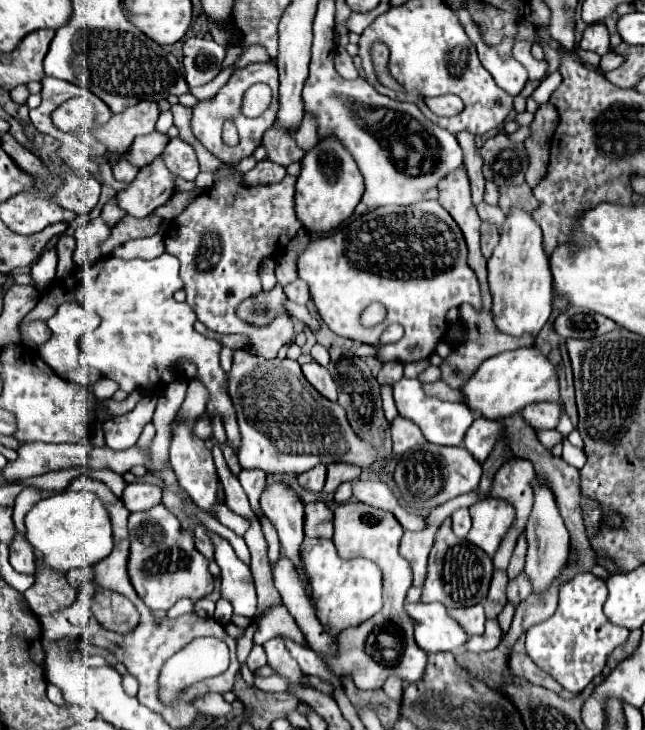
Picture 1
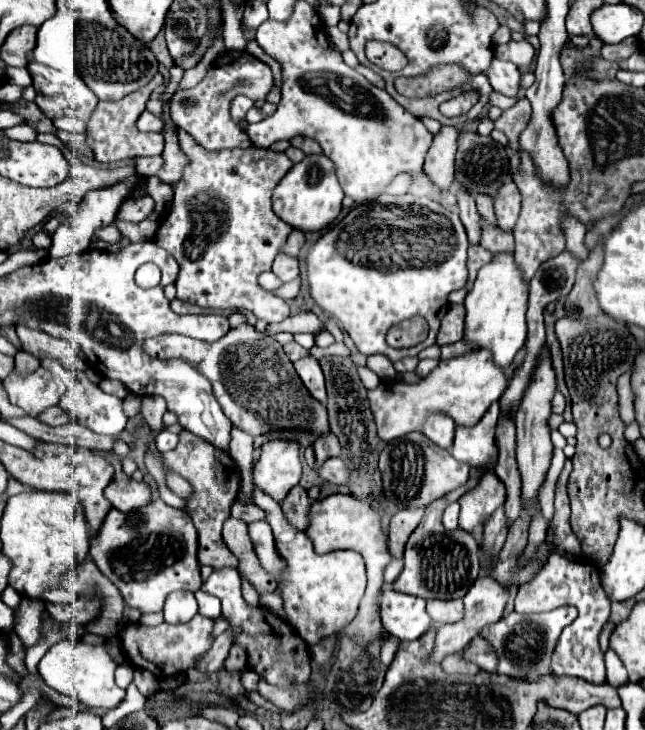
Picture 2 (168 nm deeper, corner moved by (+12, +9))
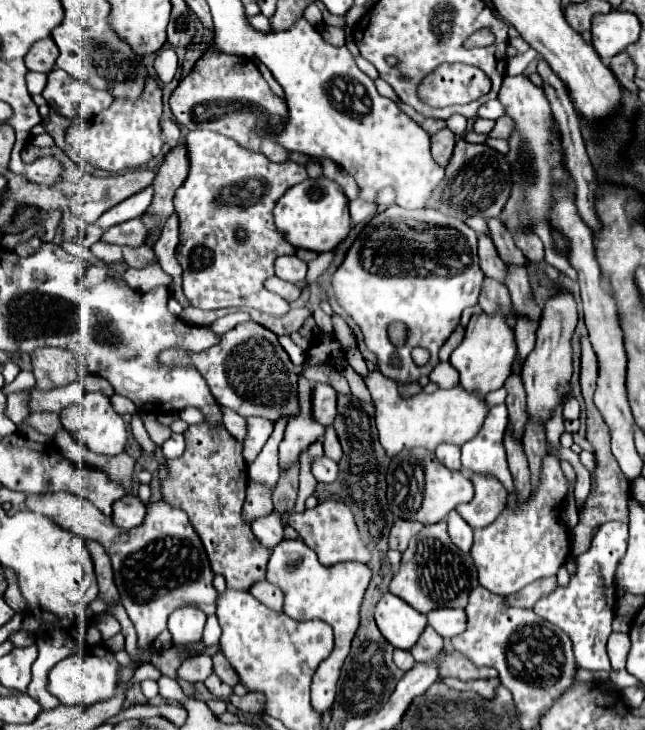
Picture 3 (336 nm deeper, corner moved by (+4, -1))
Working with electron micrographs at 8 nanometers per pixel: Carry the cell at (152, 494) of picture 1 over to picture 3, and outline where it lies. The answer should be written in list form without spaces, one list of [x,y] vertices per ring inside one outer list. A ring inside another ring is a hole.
[[[124,496],[114,504],[112,522],[122,530],[132,530],[140,526],[144,514],[146,514],[146,506],[138,500],[138,496]]]

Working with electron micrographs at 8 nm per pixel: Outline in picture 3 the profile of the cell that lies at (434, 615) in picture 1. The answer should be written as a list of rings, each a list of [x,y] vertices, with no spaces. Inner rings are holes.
[[[390,592],[378,600],[374,608],[374,620],[382,636],[394,648],[402,650],[410,650],[426,628],[426,616]]]

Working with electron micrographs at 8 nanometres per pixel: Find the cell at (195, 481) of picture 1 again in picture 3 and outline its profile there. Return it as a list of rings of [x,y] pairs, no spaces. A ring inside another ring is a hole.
[[[172,434],[164,444],[162,444],[162,454],[166,458],[178,458],[184,452],[184,434]]]

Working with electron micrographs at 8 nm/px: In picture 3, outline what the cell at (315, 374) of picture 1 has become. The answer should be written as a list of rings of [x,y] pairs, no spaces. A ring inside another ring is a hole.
[[[314,384],[314,394],[312,394],[312,410],[314,418],[322,426],[330,426],[336,418],[336,390],[328,384]]]

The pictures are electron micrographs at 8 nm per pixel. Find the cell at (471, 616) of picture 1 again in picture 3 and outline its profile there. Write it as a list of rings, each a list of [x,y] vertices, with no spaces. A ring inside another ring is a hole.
[[[438,608],[428,612],[428,624],[444,638],[450,640],[452,636],[462,634],[464,626],[466,626],[466,618],[464,612],[460,608]]]

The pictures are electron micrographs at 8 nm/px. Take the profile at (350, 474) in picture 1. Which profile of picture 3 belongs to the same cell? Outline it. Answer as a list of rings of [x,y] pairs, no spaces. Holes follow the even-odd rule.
[[[328,426],[328,428],[326,428],[322,444],[324,444],[324,454],[326,454],[328,458],[332,458],[332,460],[338,462],[338,460],[340,460],[340,454],[342,454],[342,448],[340,448],[340,442],[338,442],[338,438],[336,438],[334,426]]]

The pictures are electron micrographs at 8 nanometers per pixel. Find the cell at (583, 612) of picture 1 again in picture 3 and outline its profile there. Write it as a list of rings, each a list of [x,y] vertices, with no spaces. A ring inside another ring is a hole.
[[[606,522],[600,526],[598,534],[592,538],[588,552],[580,554],[578,560],[578,574],[572,576],[566,588],[556,588],[552,594],[540,598],[536,602],[534,612],[540,614],[544,620],[562,628],[574,642],[574,654],[578,668],[586,670],[606,670],[610,672],[610,660],[606,654],[606,642],[612,632],[612,618],[616,606],[616,586],[614,576],[618,562],[628,546],[628,524],[624,522]]]

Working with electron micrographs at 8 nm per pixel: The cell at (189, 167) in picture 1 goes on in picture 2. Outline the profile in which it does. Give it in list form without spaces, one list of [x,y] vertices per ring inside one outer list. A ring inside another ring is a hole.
[[[158,73],[144,86],[144,89],[136,90],[132,94],[124,96],[116,102],[98,102],[96,112],[92,114],[92,120],[88,122],[88,144],[94,152],[94,158],[100,164],[110,164],[116,160],[126,158],[138,158],[138,156],[162,156],[164,150],[164,136],[158,132],[142,134],[136,128],[136,120],[146,109],[146,103],[152,94],[153,89],[163,84],[163,76]]]

